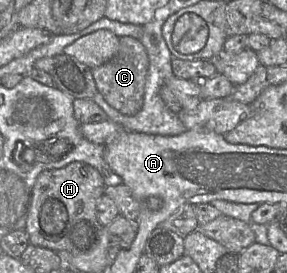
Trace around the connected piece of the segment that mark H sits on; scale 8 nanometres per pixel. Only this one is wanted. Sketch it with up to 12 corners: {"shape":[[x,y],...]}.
{"shape":[[84,162],[41,172],[29,244],[74,255],[103,228],[101,174]]}

